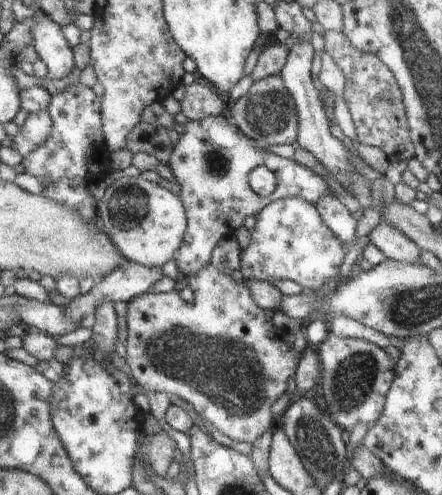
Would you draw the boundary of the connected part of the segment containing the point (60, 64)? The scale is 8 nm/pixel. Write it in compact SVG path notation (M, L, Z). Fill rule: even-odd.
M38 9L32 17L34 44L40 61L48 67L46 78L66 79L76 66L72 49L61 27Z

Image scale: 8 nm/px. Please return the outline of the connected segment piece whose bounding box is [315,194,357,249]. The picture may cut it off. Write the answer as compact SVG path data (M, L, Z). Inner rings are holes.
M334 195L322 196L315 208L328 230L349 249L356 240L357 220Z

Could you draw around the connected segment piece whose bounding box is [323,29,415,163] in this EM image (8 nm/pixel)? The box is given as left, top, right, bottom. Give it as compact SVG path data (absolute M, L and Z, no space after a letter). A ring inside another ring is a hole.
M324 30L325 52L336 62L344 74L343 101L350 111L358 140L367 146L380 148L389 163L408 163L415 158L414 146L407 124L402 92L392 72L374 56L356 50L343 32Z

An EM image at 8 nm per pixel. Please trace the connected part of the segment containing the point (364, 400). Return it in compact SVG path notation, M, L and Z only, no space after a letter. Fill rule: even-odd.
M330 332L320 346L315 347L320 365L320 385L328 412L326 414L345 435L364 424L368 429L380 418L385 399L394 382L395 365L384 349L355 338L338 338Z

